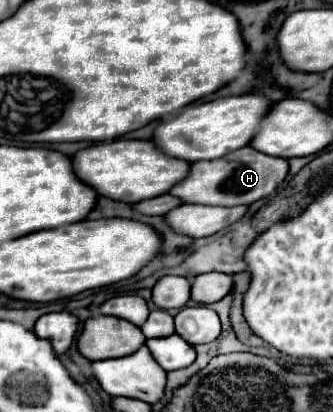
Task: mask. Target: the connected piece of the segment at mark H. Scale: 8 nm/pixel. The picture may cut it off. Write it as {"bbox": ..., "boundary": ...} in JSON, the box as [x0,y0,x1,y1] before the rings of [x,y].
{"bbox":[170,146,290,206],"boundary":[[[244,146],[226,158],[216,160],[202,160],[192,164],[190,174],[176,184],[170,194],[178,194],[188,204],[210,204],[210,206],[238,206],[238,204],[252,204],[260,198],[270,196],[278,184],[286,178],[290,166],[288,160],[262,154],[252,146]]]}

